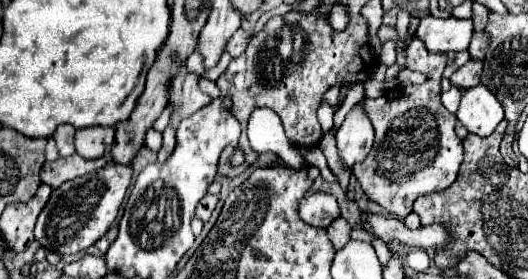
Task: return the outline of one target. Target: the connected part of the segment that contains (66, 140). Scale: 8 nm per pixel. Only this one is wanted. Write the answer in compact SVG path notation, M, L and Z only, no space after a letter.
M64 124L64 126L58 126L56 128L56 134L52 136L56 140L56 146L60 150L60 156L64 156L64 158L74 152L74 132L76 132L74 126Z

